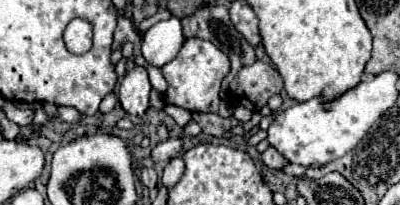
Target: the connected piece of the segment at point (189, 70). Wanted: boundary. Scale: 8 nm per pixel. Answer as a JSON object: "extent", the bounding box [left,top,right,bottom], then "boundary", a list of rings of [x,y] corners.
{"extent":[161,37,229,113],"boundary":[[[191,37],[185,41],[181,51],[173,61],[161,67],[161,73],[167,81],[167,91],[163,93],[163,101],[183,107],[191,113],[217,113],[221,97],[221,81],[229,73],[229,59],[219,47],[215,47],[211,41],[203,41],[199,37]]]}

